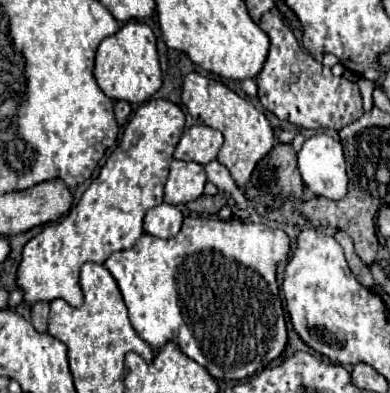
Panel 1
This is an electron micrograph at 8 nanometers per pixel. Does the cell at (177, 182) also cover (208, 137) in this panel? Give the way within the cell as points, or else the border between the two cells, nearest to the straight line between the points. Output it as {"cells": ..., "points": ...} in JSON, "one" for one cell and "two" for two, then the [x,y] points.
{"cells":"two","points":[[173,159],[197,162],[198,164],[205,166]]}

